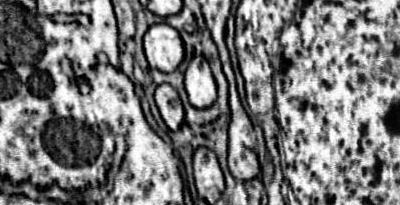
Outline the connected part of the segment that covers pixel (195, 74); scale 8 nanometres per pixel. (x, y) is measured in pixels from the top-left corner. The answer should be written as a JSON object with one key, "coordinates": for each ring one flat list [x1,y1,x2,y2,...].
{"coordinates":[[197,55,191,59,185,71,185,89,189,103,197,109,207,109,217,99,217,85,213,87,213,75,205,57]]}

